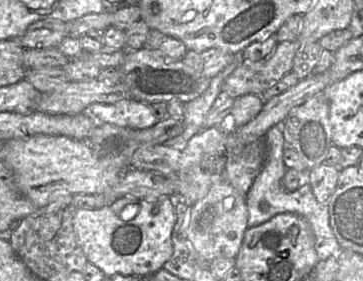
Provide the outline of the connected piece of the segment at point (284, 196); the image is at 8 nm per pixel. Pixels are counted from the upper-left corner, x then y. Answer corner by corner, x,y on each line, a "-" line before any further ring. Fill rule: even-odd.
281,124
272,126
265,134
265,140
267,151
264,164
245,194
247,227
258,226
280,213
294,213
304,217
312,230
317,262
338,254
342,249
330,227
328,204
316,200
309,184
301,185
295,191
284,190
281,186
281,179
287,170
283,162
284,138

